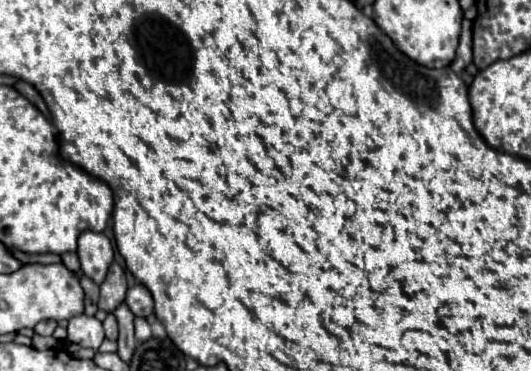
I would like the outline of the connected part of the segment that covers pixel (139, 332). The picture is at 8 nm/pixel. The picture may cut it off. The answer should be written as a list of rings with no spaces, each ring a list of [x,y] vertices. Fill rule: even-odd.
[[[136,317],[136,319],[134,319],[134,327],[136,327],[136,339],[138,339],[140,343],[152,337],[152,331],[150,331],[150,325],[148,325],[146,319]]]

